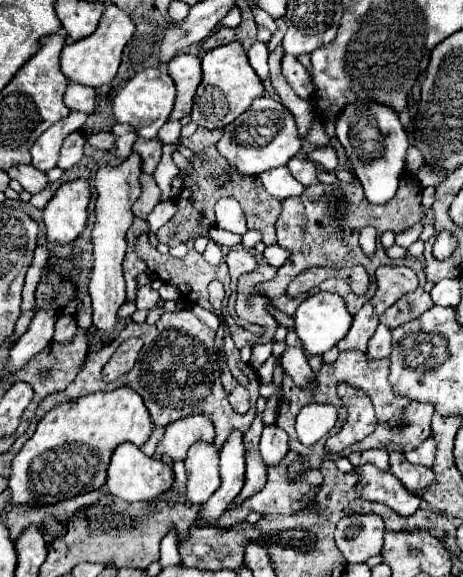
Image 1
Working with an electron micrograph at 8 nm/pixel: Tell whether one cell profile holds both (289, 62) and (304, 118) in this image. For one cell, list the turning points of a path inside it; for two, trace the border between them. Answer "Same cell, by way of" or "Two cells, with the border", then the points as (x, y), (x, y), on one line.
Two cells, with the border (285, 53), (281, 63), (282, 74), (300, 98), (312, 102)

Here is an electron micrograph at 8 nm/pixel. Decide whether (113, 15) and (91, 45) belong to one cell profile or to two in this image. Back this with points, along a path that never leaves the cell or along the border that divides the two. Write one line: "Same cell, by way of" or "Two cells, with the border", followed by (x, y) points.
Same cell, by way of (102, 30)

